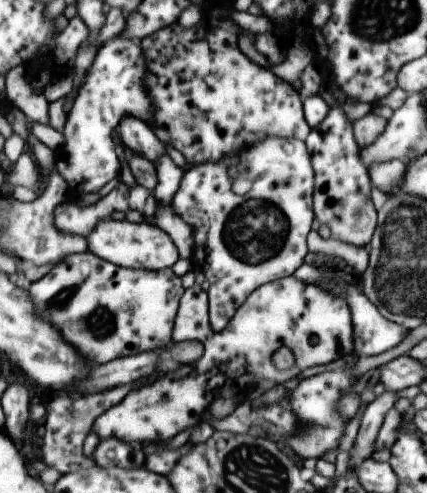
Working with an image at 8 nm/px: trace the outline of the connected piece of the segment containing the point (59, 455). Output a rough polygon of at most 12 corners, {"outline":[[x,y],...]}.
{"outline":[[130,386],[52,398],[42,460],[60,474],[94,467],[82,454],[92,422]]}

